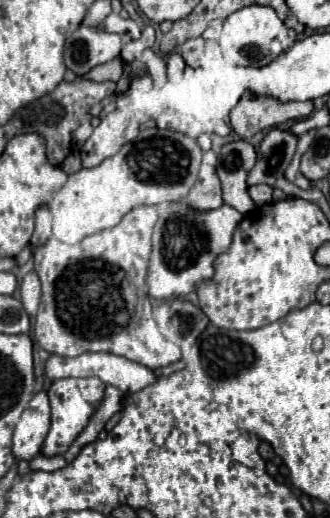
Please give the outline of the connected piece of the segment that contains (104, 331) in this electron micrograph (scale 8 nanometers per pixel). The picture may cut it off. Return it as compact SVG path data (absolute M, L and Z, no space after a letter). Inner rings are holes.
M140 206L128 212L118 226L92 234L78 244L60 244L50 238L34 250L36 274L42 282L42 302L34 322L34 336L46 352L58 356L110 352L152 370L180 360L180 348L160 334L152 318L146 288L156 220L156 206Z

